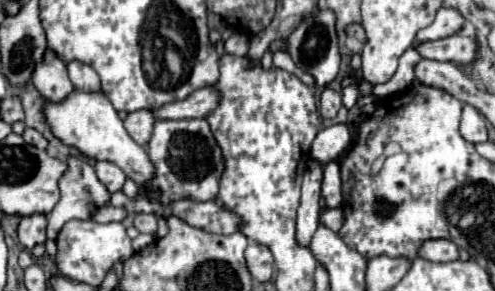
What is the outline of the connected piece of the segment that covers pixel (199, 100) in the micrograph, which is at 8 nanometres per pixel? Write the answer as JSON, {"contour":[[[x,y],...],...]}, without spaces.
{"contour":[[[213,87],[199,89],[191,93],[183,101],[167,103],[161,109],[155,109],[157,119],[189,119],[189,117],[207,117],[217,105],[221,97]]]}

